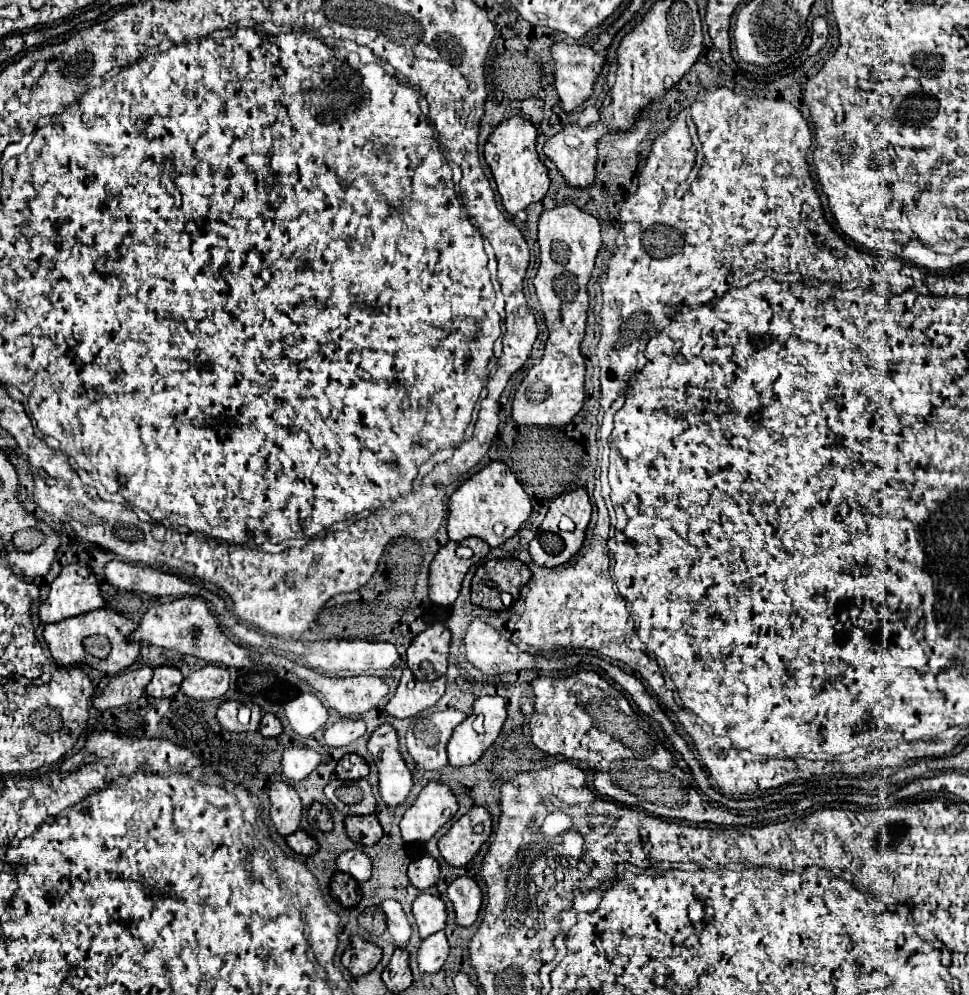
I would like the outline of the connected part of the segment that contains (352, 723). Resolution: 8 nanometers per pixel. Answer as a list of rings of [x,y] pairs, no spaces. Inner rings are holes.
[[[340,719],[324,731],[324,741],[328,747],[344,747],[366,733],[362,719]]]

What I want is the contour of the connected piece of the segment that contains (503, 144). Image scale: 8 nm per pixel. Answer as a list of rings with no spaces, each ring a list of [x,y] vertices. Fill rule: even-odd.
[[[510,117],[494,129],[484,149],[486,163],[490,165],[496,189],[502,197],[502,205],[512,215],[526,209],[530,203],[542,201],[550,185],[548,171],[536,153],[536,137],[538,137],[536,127],[530,121],[522,117]]]

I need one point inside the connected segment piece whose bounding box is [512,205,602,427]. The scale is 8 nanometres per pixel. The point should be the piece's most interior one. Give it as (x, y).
(552, 393)

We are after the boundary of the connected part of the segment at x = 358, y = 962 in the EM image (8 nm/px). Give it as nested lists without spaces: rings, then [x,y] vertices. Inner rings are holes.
[[[354,935],[350,939],[348,949],[342,955],[342,965],[354,977],[360,977],[360,975],[370,973],[380,963],[380,959],[382,959],[382,949],[378,945]]]

